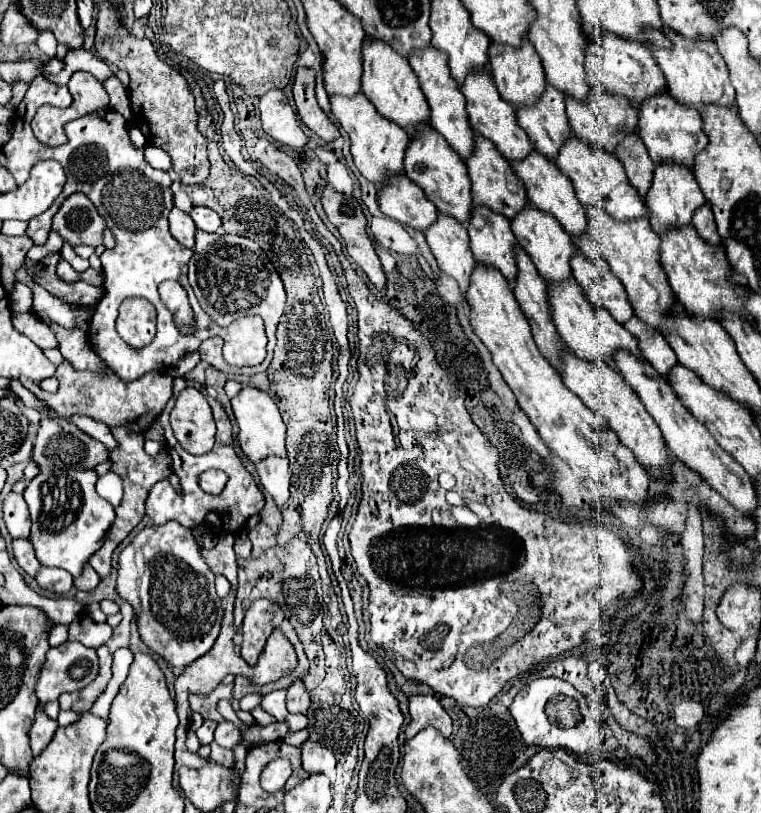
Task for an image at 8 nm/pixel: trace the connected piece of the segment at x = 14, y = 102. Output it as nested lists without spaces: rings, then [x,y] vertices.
[[[22,81],[15,82],[12,84],[12,100],[8,102],[8,106],[6,108],[10,108],[10,110],[14,110],[18,104],[20,104],[20,100],[24,98],[26,90],[28,90],[29,83],[25,83]]]

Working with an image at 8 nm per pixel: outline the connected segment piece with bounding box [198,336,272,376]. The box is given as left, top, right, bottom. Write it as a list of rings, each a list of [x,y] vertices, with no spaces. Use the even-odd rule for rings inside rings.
[[[214,336],[210,340],[206,340],[200,348],[198,348],[198,354],[204,362],[208,362],[210,366],[226,372],[226,374],[246,374],[246,376],[252,376],[252,374],[258,374],[258,372],[264,372],[272,360],[272,352],[268,350],[268,358],[260,364],[260,366],[254,366],[254,368],[232,368],[230,364],[226,364],[226,360],[222,358],[222,344],[224,340],[220,336]]]

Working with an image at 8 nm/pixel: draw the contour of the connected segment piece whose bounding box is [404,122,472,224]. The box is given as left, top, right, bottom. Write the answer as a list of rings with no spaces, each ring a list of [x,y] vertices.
[[[424,124],[412,136],[406,156],[404,156],[404,170],[410,180],[414,180],[426,194],[426,198],[444,214],[454,216],[458,222],[468,222],[472,196],[470,196],[470,178],[466,164],[462,158],[450,148],[450,144],[432,128],[432,124]]]

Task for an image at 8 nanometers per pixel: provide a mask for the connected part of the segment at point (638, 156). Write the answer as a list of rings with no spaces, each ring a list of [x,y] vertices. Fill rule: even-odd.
[[[638,134],[624,138],[616,146],[614,156],[622,162],[630,184],[640,192],[640,198],[644,198],[652,184],[654,164],[652,164],[652,158],[648,156],[648,150],[644,148],[644,142],[638,138]]]

